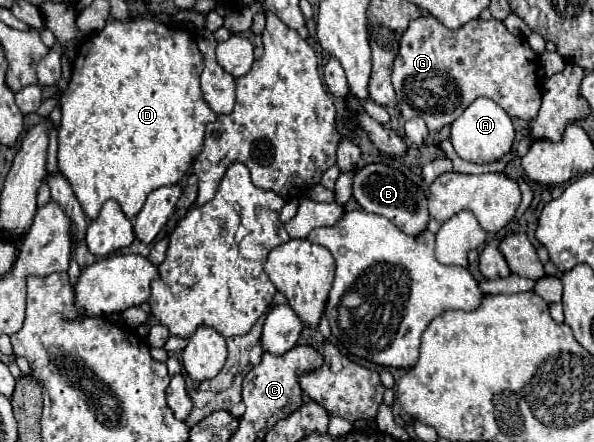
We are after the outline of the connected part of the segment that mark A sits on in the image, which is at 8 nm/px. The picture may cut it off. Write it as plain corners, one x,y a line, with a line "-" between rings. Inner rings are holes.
479,97
475,99
461,117
451,125
451,143
457,155
469,163
493,163
507,155
515,141
515,127
511,117
493,101

